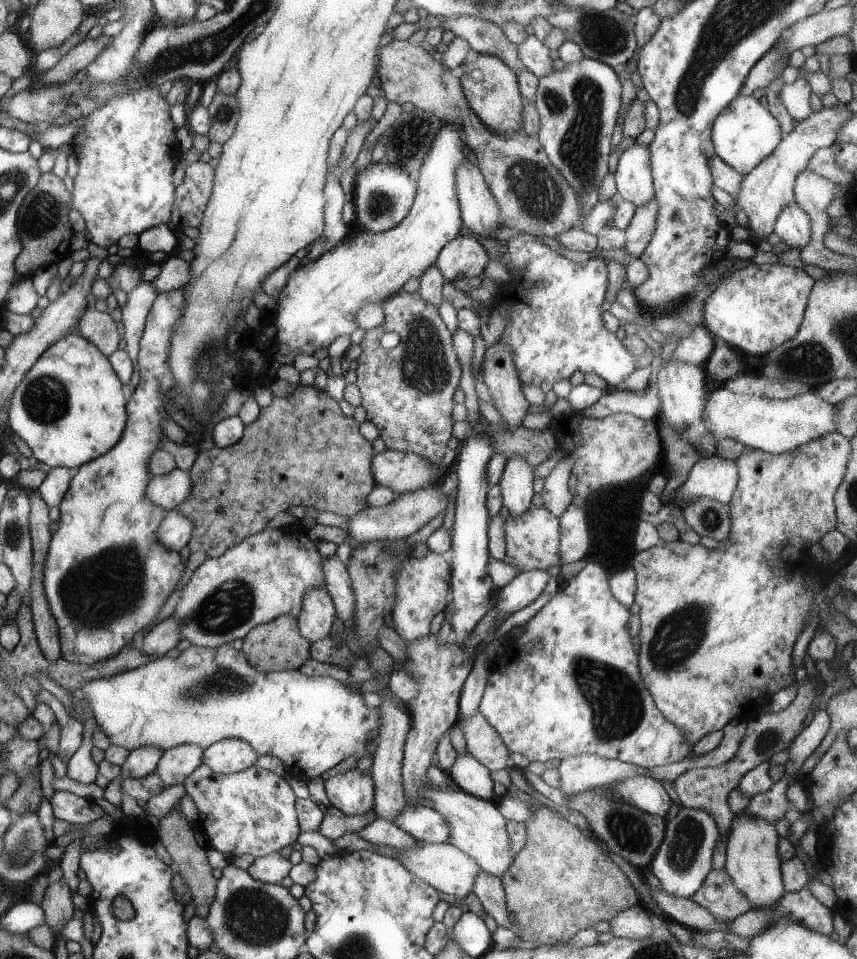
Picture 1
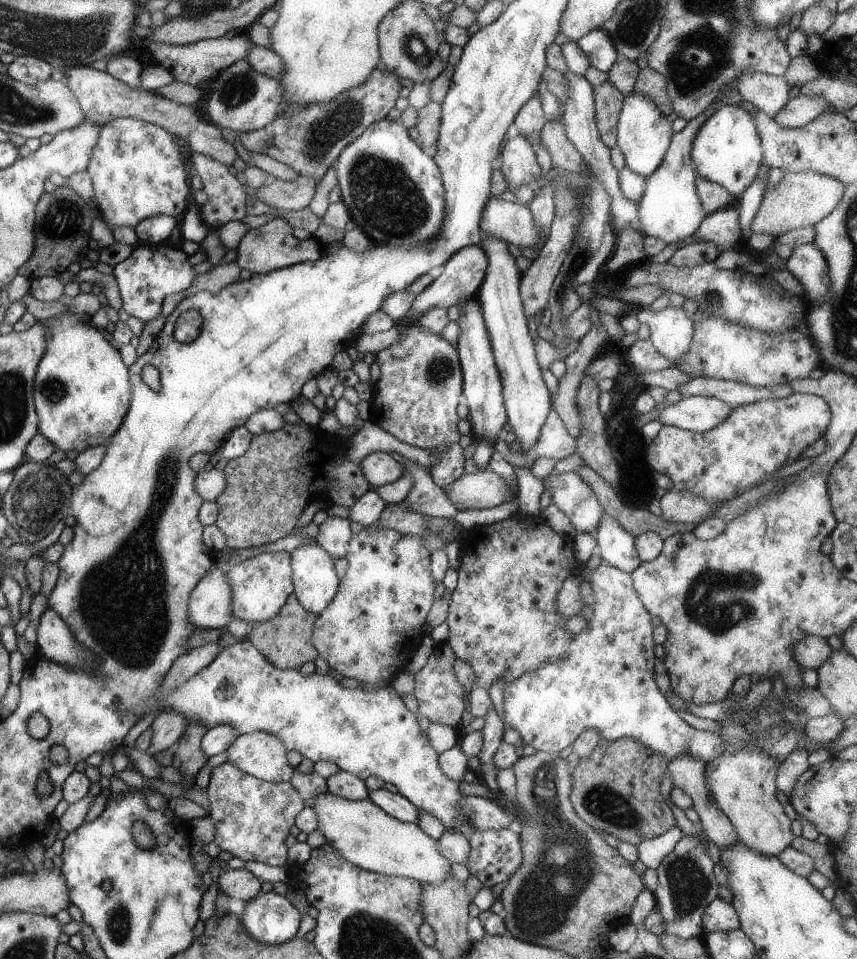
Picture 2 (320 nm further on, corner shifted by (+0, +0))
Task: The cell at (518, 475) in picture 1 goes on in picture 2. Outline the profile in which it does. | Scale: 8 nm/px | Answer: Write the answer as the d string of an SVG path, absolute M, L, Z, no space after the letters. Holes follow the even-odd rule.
M482 236L480 246L487 254L489 265L476 298L481 304L483 319L502 379L507 421L510 422L517 436L516 441L524 452L537 443L543 424L553 409L553 404L550 402L551 392L542 379L541 368L534 351L535 342L530 336L531 326L527 323L527 314L523 309L519 291L522 272L517 267L515 258L508 252L508 243Z

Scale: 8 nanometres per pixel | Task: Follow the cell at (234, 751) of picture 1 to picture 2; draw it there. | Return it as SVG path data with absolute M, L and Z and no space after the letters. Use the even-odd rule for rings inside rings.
M244 733L228 748L227 761L263 781L288 783L295 771L288 763L288 752L281 737L273 733Z

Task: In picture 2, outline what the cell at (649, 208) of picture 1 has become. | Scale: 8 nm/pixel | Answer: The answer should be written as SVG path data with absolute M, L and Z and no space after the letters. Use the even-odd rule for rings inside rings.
M706 109L703 113L688 120L687 125L679 132L673 133L670 146L665 152L662 164L647 176L644 194L639 200L639 219L642 232L648 237L666 241L680 242L694 237L707 212L703 209L701 198L695 185L697 172L691 159L692 143L702 123L714 112Z

